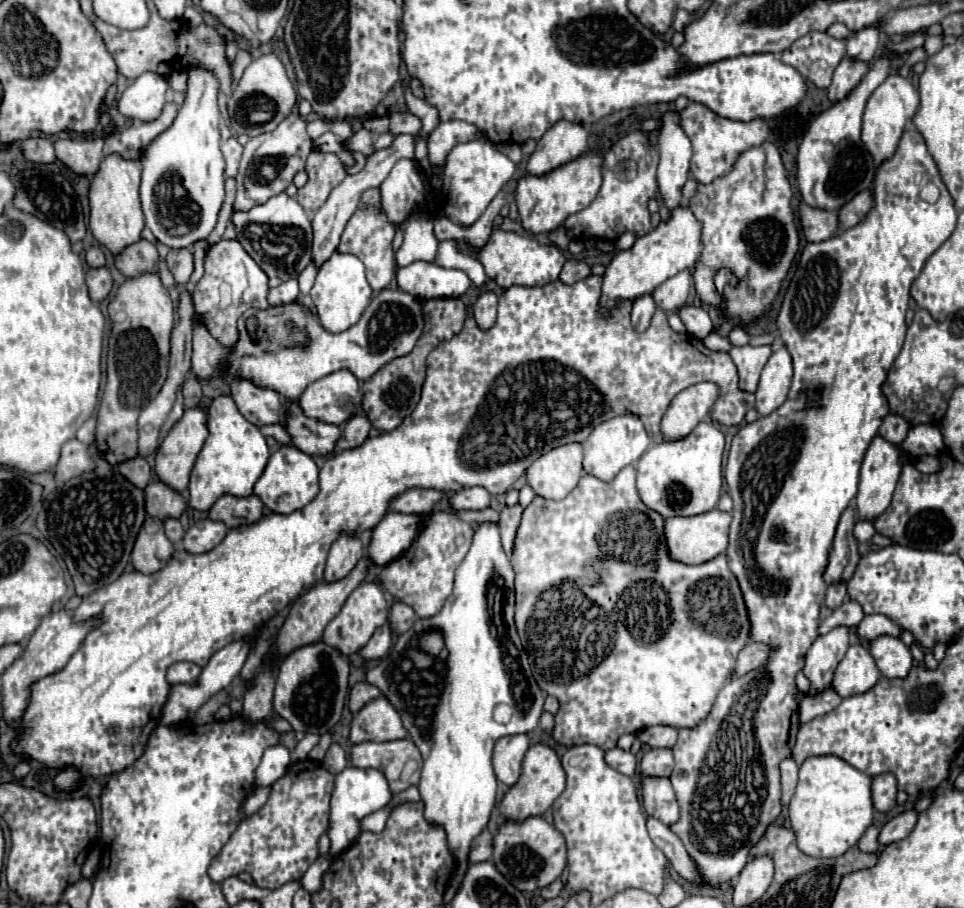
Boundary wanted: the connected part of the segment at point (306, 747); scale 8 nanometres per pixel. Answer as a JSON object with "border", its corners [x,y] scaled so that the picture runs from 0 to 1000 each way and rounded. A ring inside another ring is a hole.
{"border":[[[317,808],[316,812],[309,817],[306,825],[302,828],[303,840],[317,837],[321,828],[329,820],[332,811],[329,808]]]}

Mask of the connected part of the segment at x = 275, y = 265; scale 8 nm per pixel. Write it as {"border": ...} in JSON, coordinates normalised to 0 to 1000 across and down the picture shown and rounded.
{"border":[[[296,211],[279,218],[275,225],[262,227],[260,231],[242,231],[240,247],[244,251],[244,262],[252,275],[273,295],[277,304],[287,304],[291,308],[302,308],[312,302],[312,297],[323,289],[323,244],[321,236],[300,218]]]}

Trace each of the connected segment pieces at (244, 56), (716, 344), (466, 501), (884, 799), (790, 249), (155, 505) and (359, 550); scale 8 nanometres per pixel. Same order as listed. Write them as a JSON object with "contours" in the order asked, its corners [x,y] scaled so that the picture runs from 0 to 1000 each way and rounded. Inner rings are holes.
{"contours":[[[[248,55],[246,57],[246,64],[244,64],[244,68],[242,68],[242,77],[240,77],[240,84],[242,84],[242,93],[246,93],[246,88],[250,86],[250,81],[252,81],[252,77],[258,73],[258,68],[260,68],[260,62],[258,62],[258,57],[252,57],[252,55]]],[[[738,366],[731,374],[727,374],[735,385],[746,385],[746,388],[756,388],[758,385],[758,377],[750,370],[746,370],[744,366]]],[[[484,537],[468,546],[468,557],[472,562],[503,562],[507,559],[509,544],[503,537]]],[[[916,851],[905,857],[906,887],[912,894],[922,894],[928,888],[930,877],[930,860],[925,851]]],[[[800,156],[771,167],[754,194],[738,203],[725,203],[723,214],[715,220],[715,229],[729,249],[729,275],[719,297],[721,322],[729,335],[748,341],[748,333],[752,333],[754,348],[769,352],[769,357],[779,357],[796,348],[829,278],[829,251],[821,220],[823,209],[810,170]],[[748,295],[758,297],[767,308],[765,313],[754,313],[750,324],[744,322],[740,311]]],[[[167,529],[157,531],[150,537],[150,546],[152,546],[152,566],[161,568],[165,573],[186,570],[194,562],[192,546],[188,542],[175,537]]],[[[356,588],[352,595],[343,601],[341,615],[339,615],[339,626],[337,626],[337,641],[350,641],[356,639],[368,623],[370,619],[379,612],[377,599],[372,593]]]]}

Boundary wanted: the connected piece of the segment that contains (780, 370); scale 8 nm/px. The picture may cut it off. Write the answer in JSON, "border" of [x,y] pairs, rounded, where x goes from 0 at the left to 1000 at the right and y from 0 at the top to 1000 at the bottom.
{"border":[[[812,381],[800,390],[798,399],[791,405],[791,412],[783,432],[783,438],[785,438],[783,449],[789,458],[798,458],[814,443],[821,425],[821,416],[823,416],[821,392]]]}

